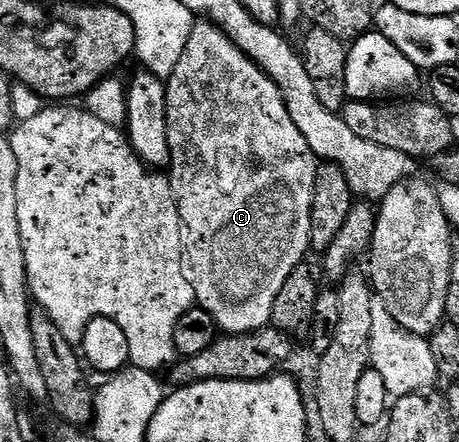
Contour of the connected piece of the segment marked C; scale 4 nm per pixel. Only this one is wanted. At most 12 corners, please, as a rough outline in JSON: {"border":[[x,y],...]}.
{"border":[[194,23],[166,80],[195,306],[260,331],[318,166],[282,93]]}

